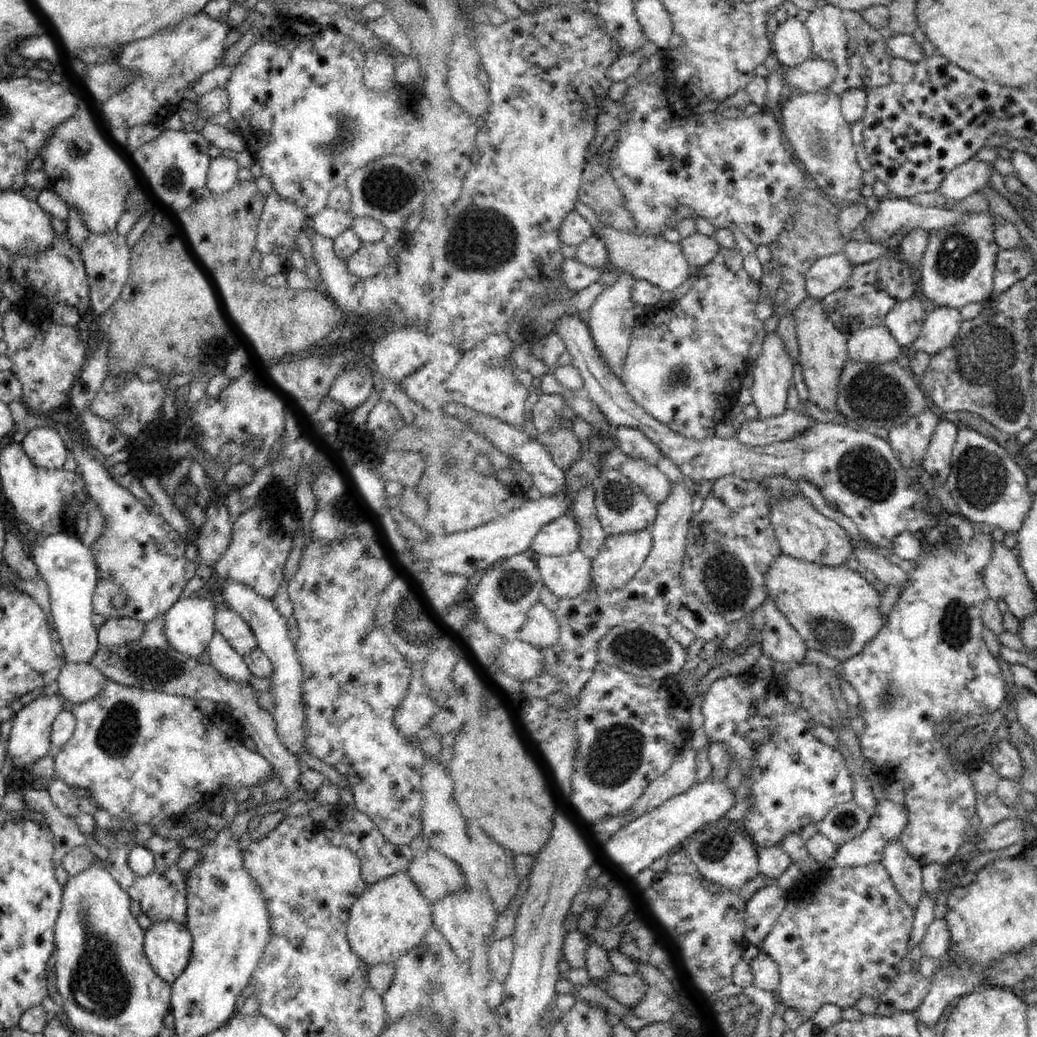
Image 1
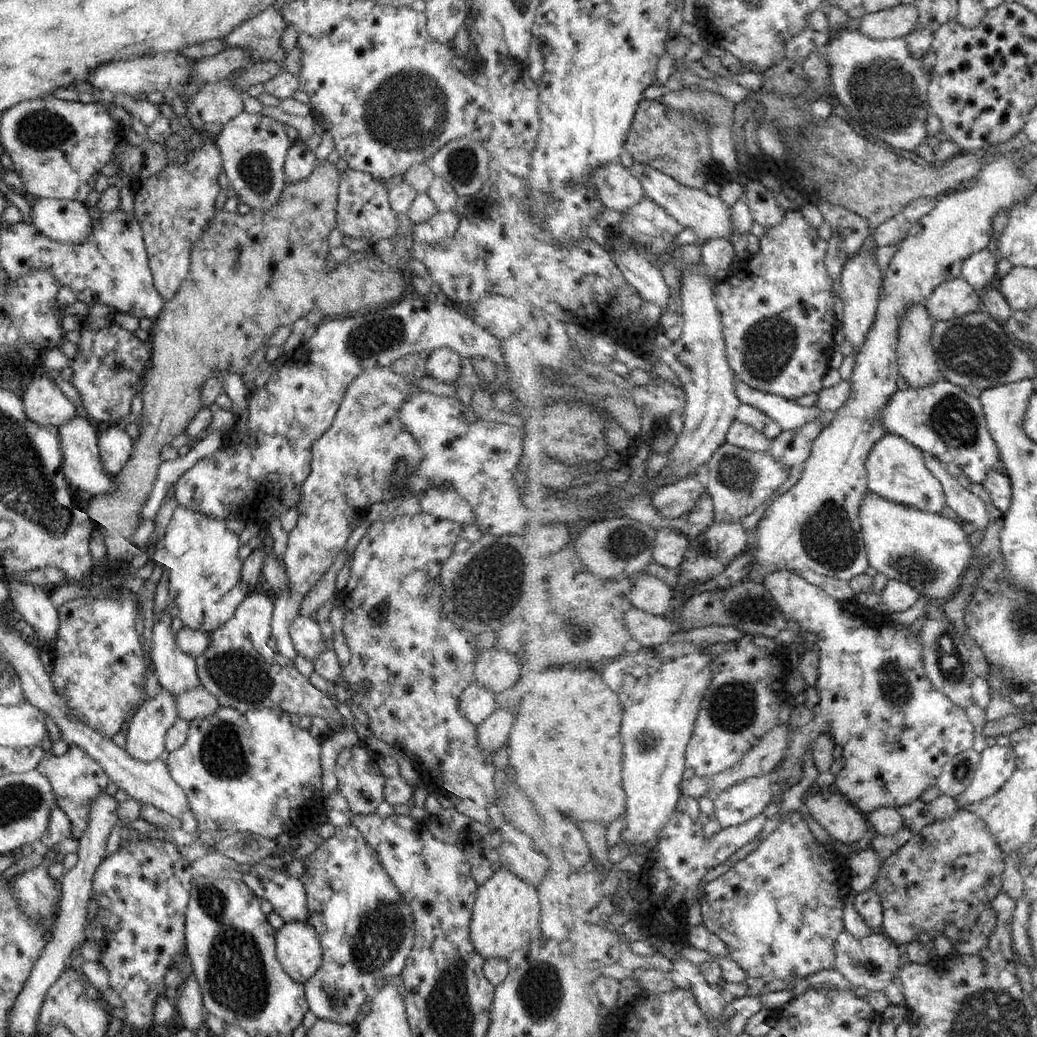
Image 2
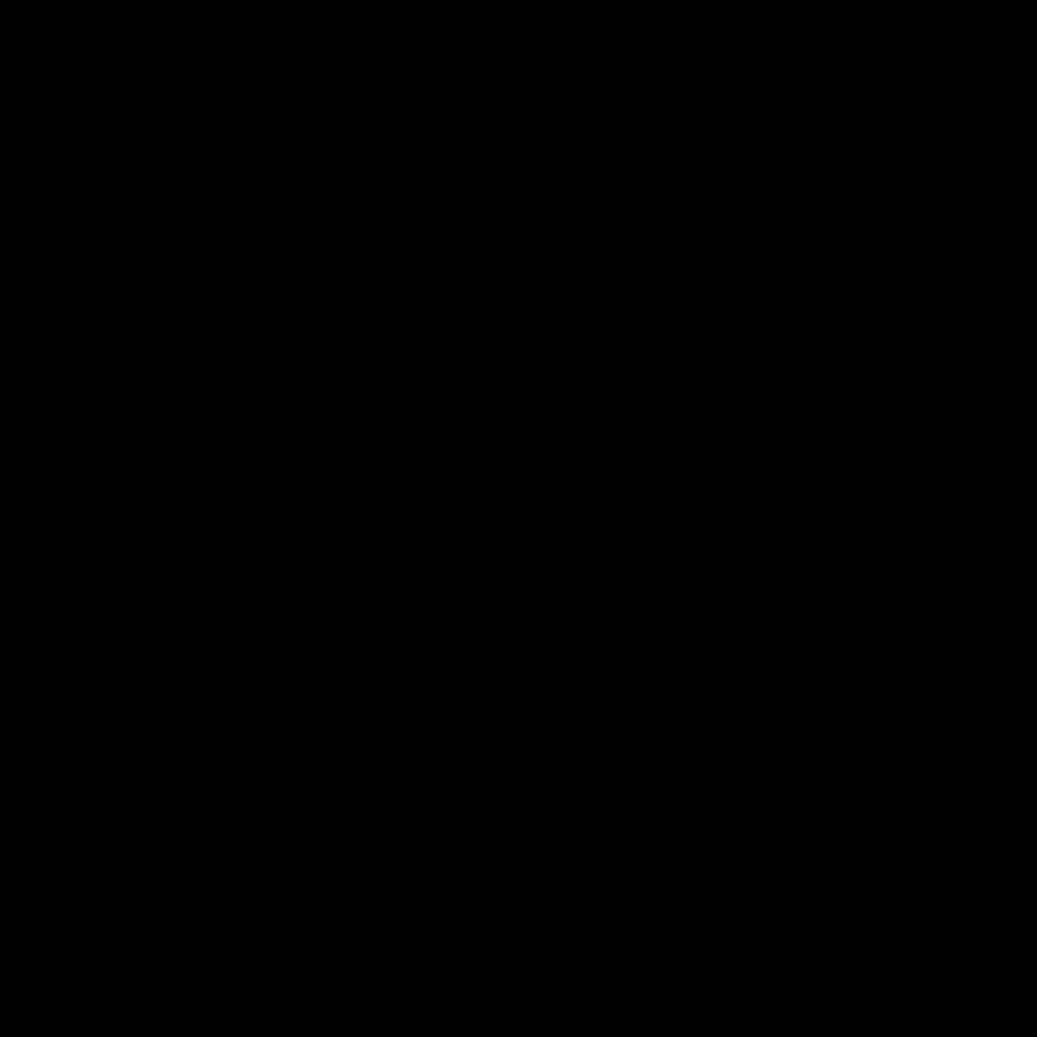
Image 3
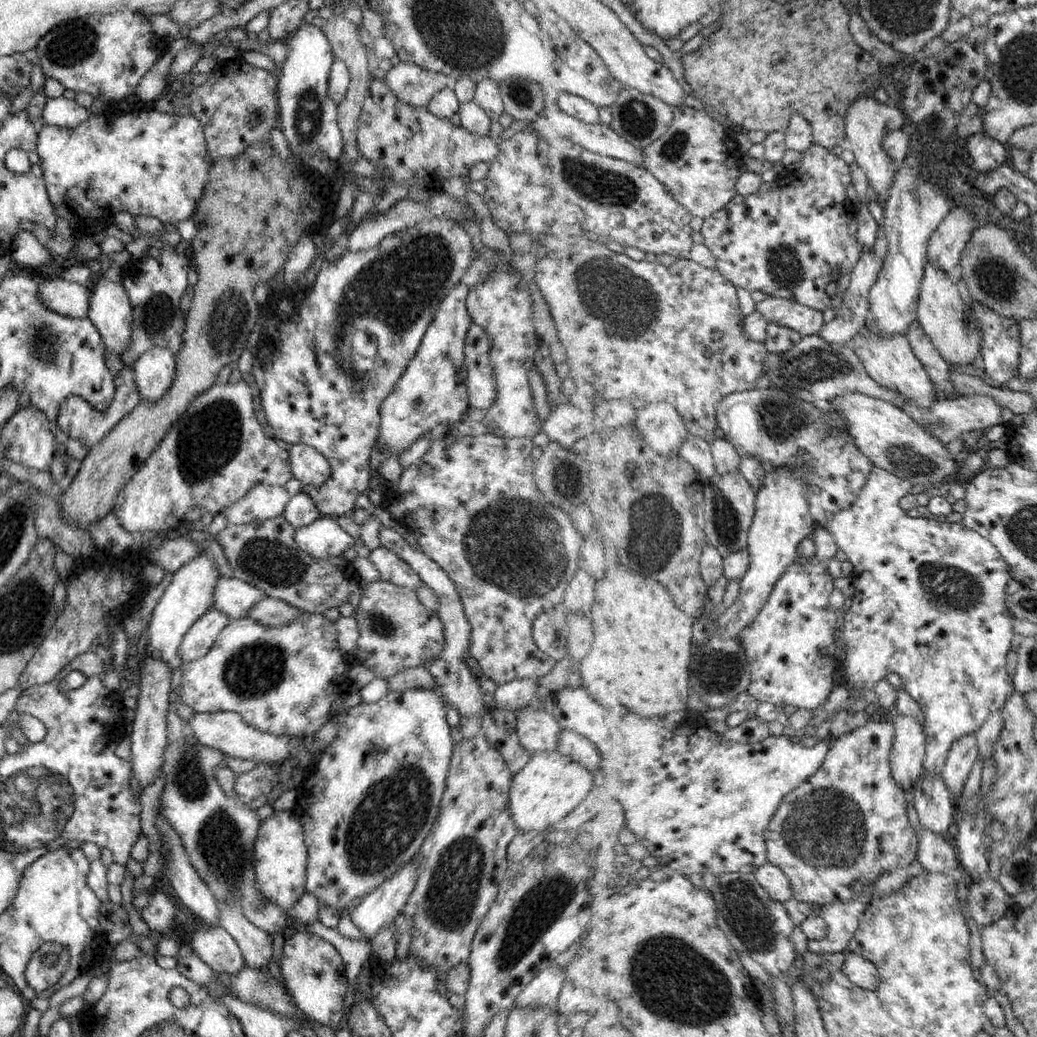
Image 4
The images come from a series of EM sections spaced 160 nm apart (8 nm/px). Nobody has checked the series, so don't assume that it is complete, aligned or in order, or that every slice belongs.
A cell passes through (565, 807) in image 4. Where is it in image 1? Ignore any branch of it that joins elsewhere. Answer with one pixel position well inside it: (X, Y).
(389, 918)

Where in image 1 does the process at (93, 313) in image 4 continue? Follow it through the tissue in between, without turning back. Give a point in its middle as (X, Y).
(47, 500)

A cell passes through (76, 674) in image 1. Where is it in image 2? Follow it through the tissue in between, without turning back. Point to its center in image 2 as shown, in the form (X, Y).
(188, 704)

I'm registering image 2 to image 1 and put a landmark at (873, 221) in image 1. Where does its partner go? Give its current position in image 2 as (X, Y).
(945, 173)

